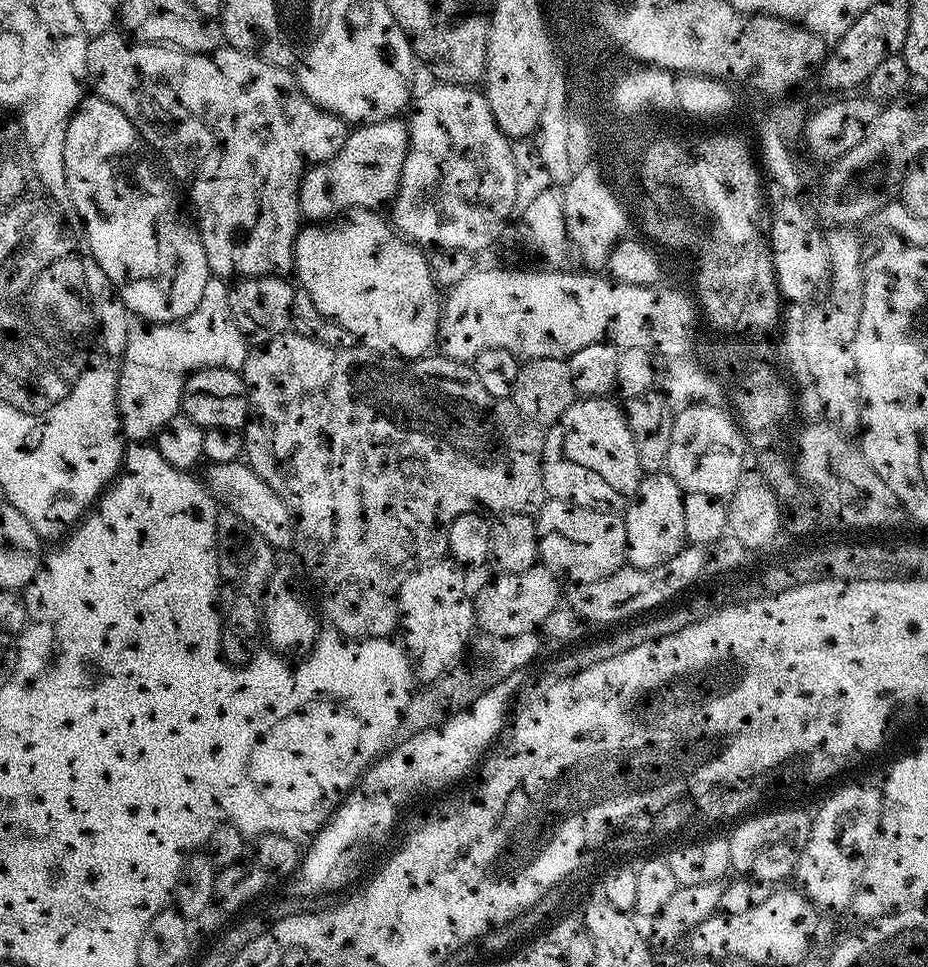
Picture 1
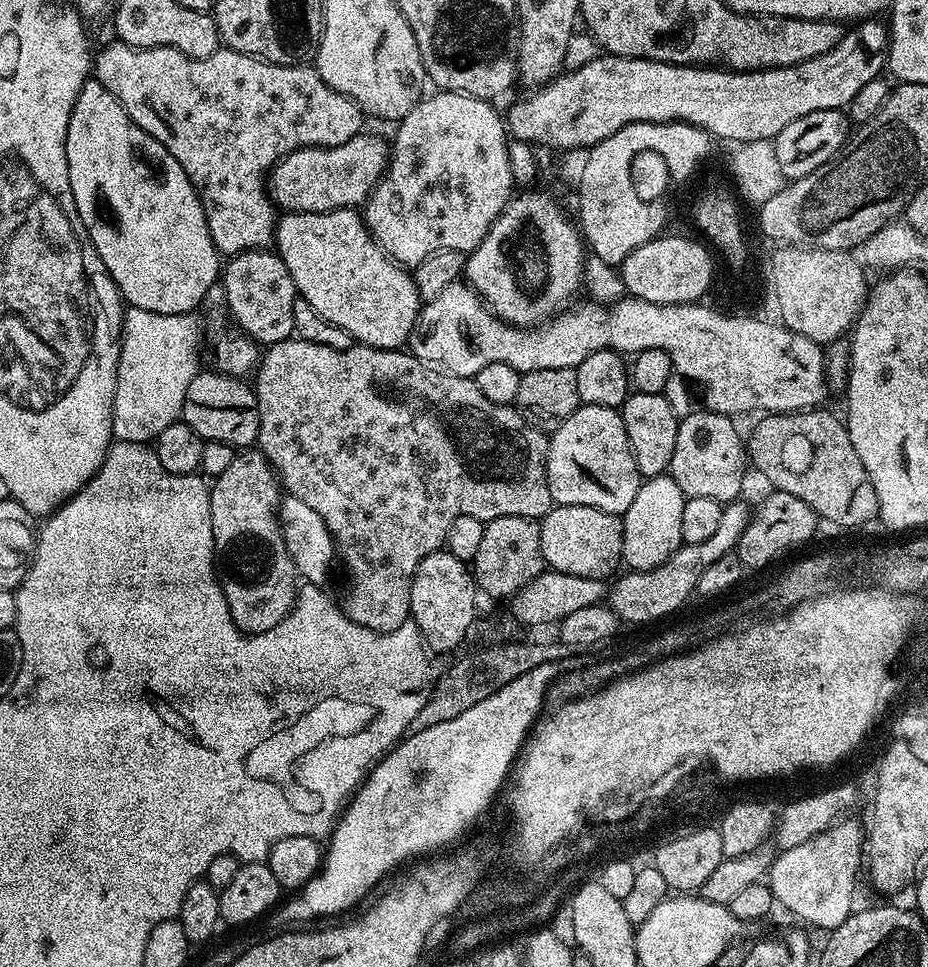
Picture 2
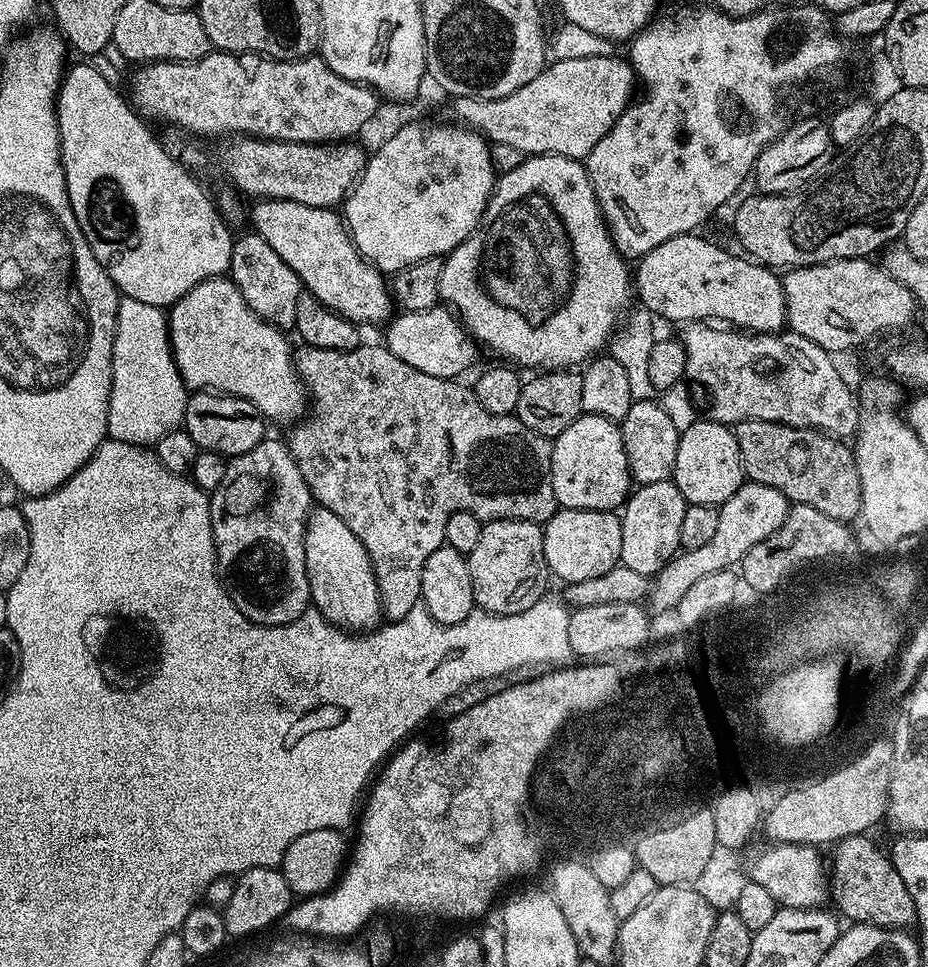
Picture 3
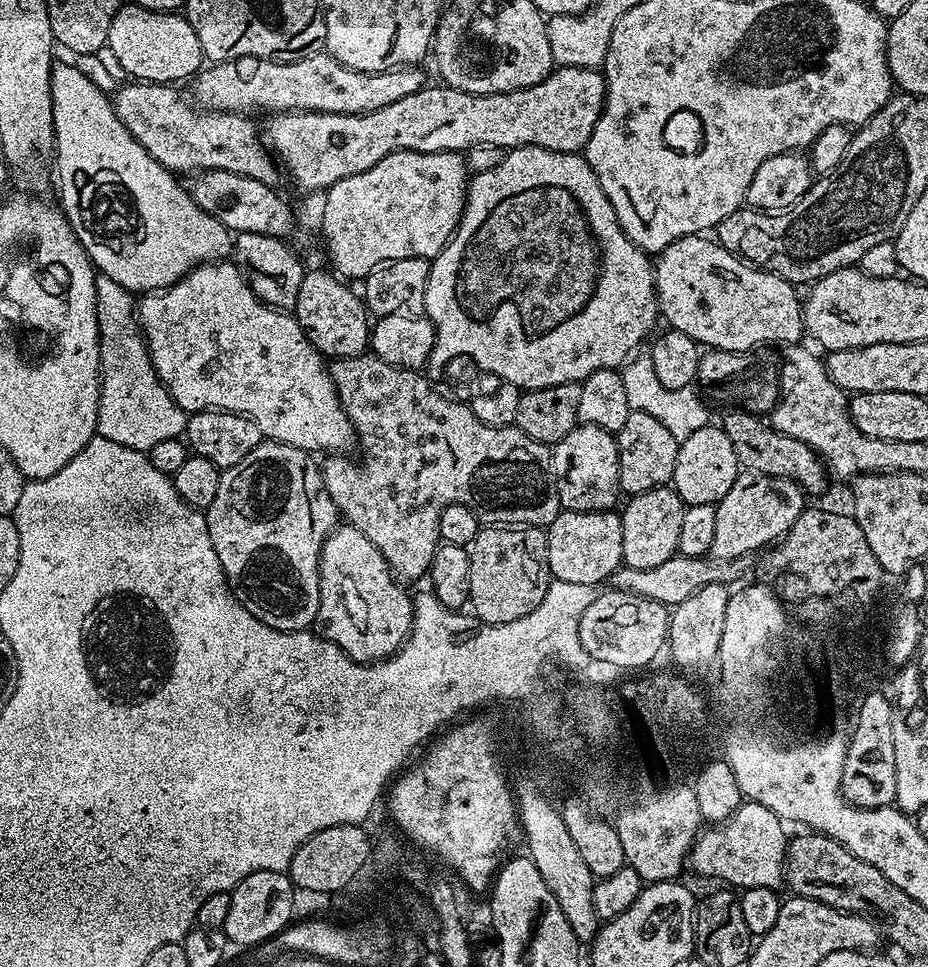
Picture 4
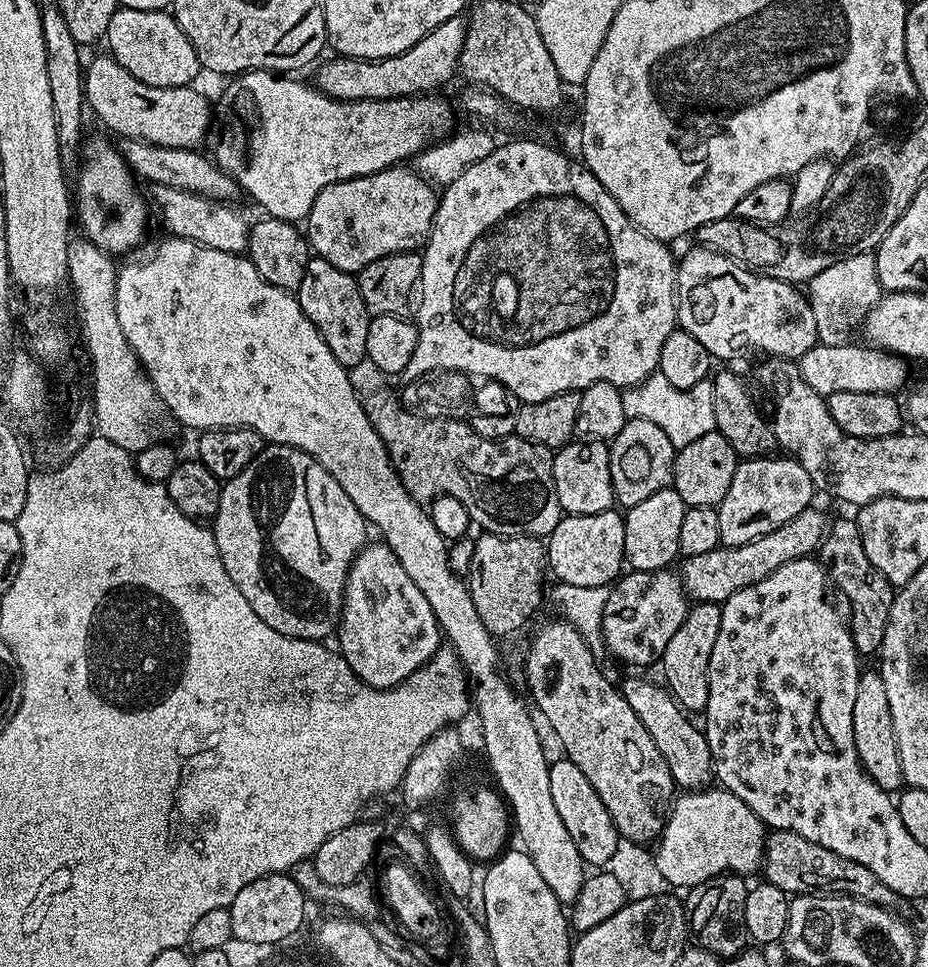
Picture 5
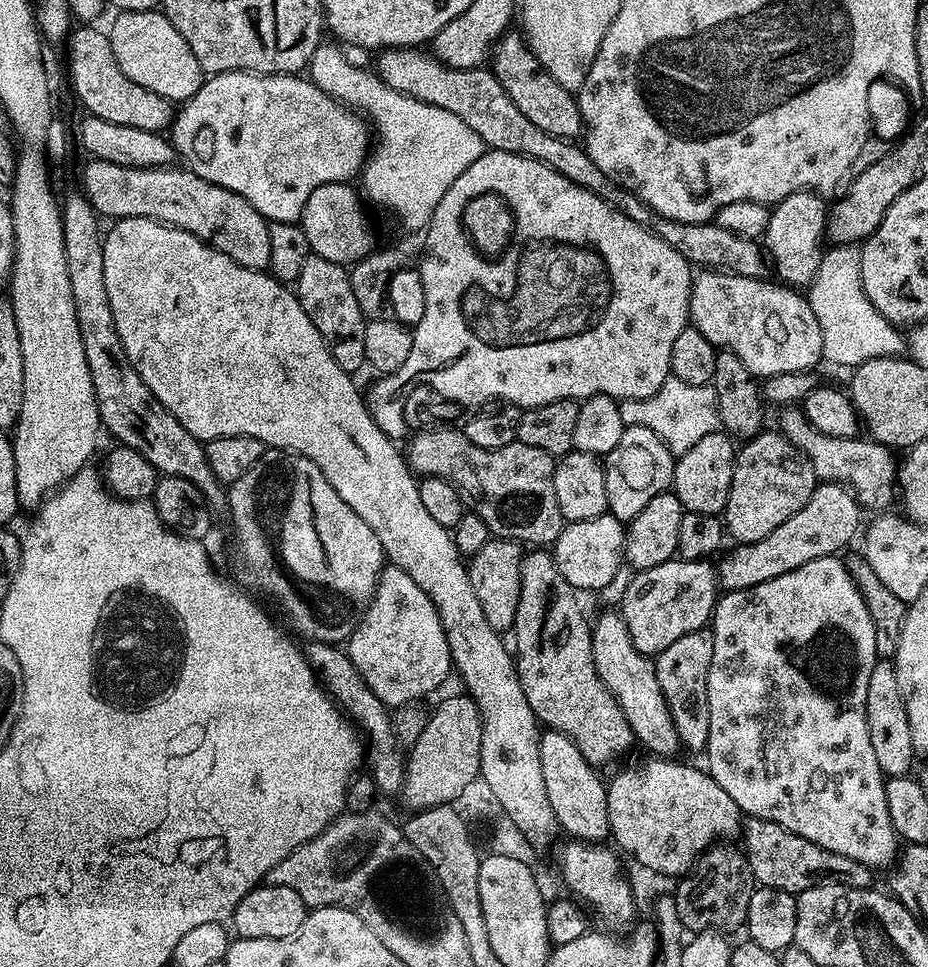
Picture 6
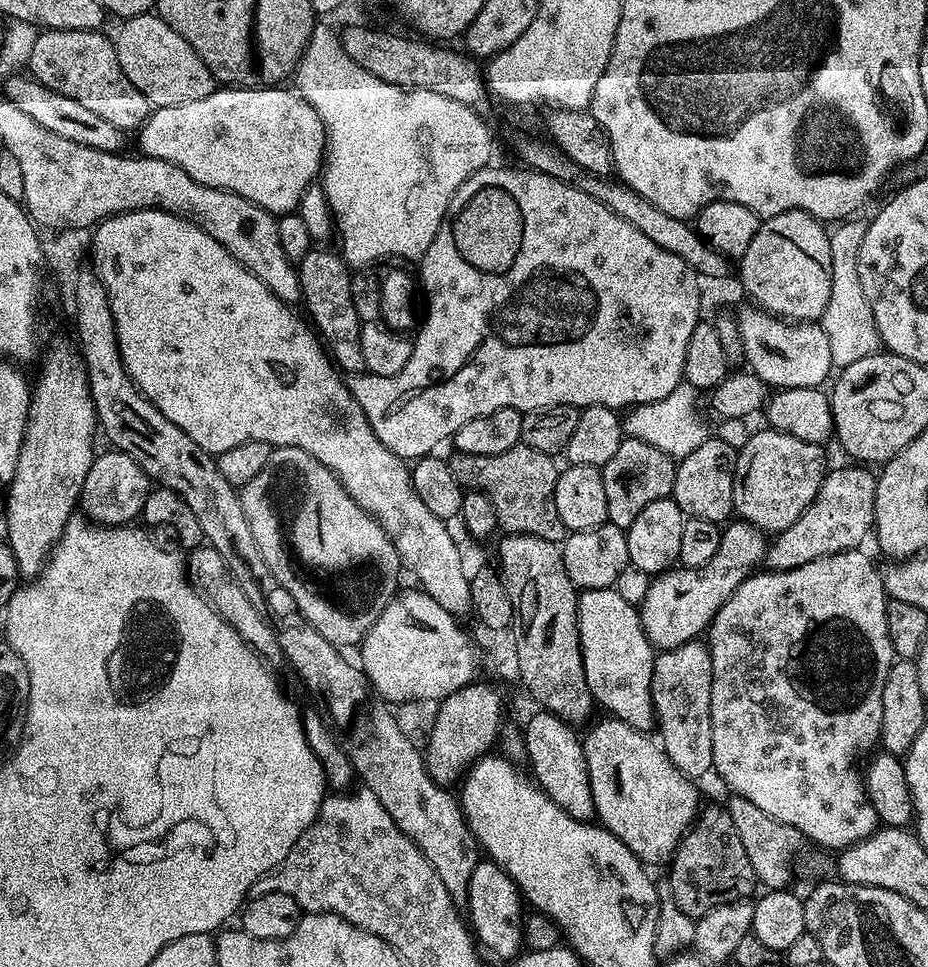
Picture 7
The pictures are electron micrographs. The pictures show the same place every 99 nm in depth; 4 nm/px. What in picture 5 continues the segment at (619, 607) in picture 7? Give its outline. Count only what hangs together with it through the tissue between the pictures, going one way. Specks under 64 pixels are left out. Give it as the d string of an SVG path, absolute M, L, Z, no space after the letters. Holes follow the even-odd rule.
M628 680L622 684L622 691L634 714L642 718L642 726L646 726L650 738L654 738L654 746L658 746L662 758L666 758L673 781L679 787L681 784L684 790L703 790L714 780L708 739L697 725L696 728L692 725L693 717L681 708L667 687L657 684L651 684L648 680Z

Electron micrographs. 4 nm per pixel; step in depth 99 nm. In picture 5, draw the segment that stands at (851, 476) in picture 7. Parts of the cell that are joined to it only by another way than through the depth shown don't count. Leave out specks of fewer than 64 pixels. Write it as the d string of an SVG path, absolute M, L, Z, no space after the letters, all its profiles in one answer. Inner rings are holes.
M809 506L802 510L802 514L794 514L790 522L778 526L778 530L762 534L762 538L754 538L754 542L746 542L746 546L721 546L706 554L685 556L678 568L684 591L693 601L723 605L724 601L738 594L738 590L746 590L746 586L754 586L754 582L770 578L778 566L786 566L786 562L794 562L794 558L812 556L824 543L829 527L830 520L816 506Z

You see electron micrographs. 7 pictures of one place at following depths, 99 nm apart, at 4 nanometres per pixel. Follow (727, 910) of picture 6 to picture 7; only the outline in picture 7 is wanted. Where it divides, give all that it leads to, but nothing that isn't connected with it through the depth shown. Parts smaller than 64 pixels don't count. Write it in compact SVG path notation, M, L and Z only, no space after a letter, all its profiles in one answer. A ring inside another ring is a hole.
M705 803L701 807L692 827L676 847L670 867L672 873L667 873L666 879L674 890L674 902L678 902L682 914L693 918L704 916L723 904L749 899L751 892L758 888L754 866L750 866L742 838L738 838L738 830L734 830L734 822L723 803Z

